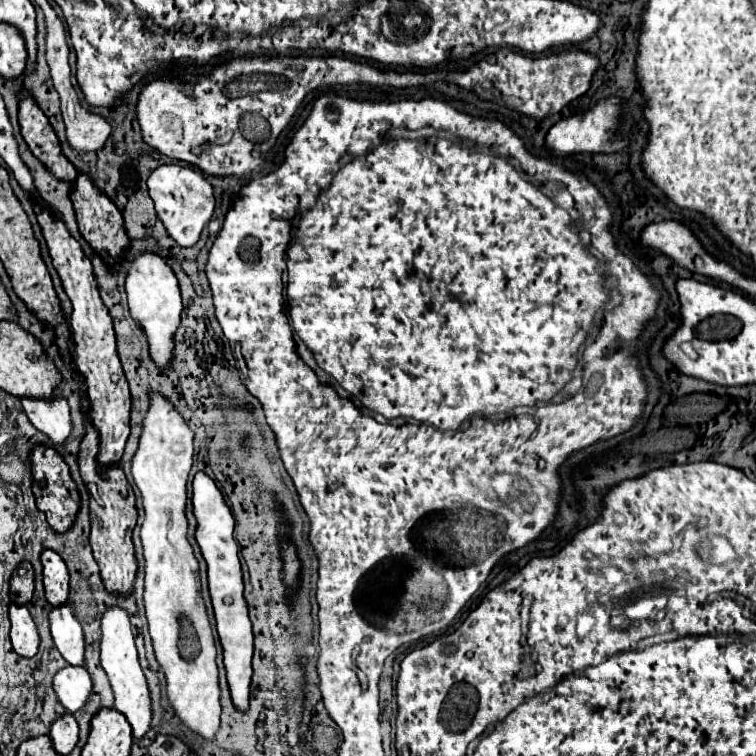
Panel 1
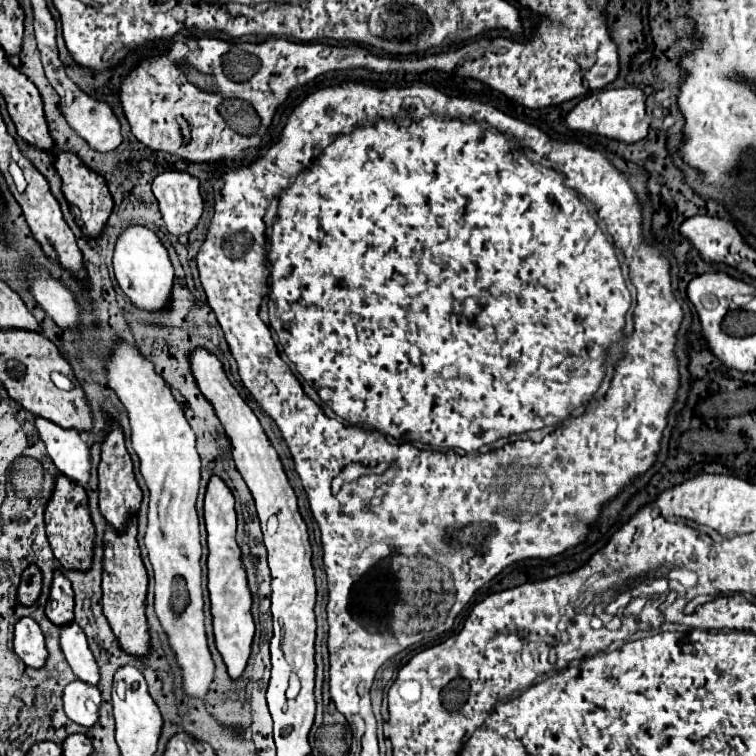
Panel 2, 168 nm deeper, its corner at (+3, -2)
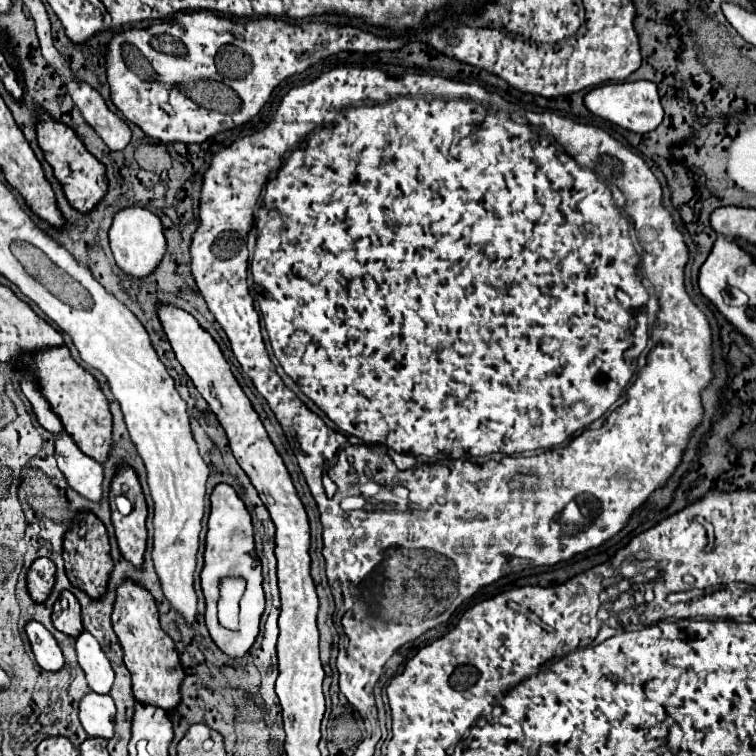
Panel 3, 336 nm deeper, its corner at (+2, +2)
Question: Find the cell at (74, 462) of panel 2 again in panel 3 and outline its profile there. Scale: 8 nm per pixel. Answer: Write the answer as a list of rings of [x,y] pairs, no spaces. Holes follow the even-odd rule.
[[[68,433],[56,437],[56,459],[58,469],[64,473],[68,485],[74,491],[80,493],[84,499],[100,503],[104,469],[98,461],[86,457]]]

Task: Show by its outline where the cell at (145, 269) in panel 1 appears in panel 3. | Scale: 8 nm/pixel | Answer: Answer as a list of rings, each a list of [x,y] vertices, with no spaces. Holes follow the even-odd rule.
[[[130,205],[126,209],[120,209],[114,215],[114,221],[112,221],[108,235],[110,235],[110,249],[114,253],[118,267],[134,277],[150,275],[166,251],[166,239],[162,233],[160,217],[140,205]]]

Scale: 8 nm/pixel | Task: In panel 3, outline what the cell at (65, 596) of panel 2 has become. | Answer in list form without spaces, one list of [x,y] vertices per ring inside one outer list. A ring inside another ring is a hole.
[[[64,591],[60,595],[60,599],[56,601],[52,621],[58,631],[62,631],[70,637],[78,637],[84,631],[82,617],[80,617],[80,603],[70,591]]]

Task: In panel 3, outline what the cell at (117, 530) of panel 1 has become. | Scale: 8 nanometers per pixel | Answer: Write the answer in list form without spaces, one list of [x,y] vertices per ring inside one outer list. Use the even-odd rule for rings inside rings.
[[[134,581],[122,583],[118,587],[118,599],[116,599],[114,613],[112,613],[112,625],[124,651],[124,663],[128,671],[132,673],[134,697],[142,705],[152,705],[172,715],[182,701],[180,685],[186,677],[186,671],[180,663],[180,655],[174,647],[174,641],[162,631],[158,623],[158,607],[152,595],[144,587],[136,585]]]

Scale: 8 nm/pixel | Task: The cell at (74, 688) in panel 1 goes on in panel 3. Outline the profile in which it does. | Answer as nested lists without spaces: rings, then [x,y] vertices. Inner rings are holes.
[[[88,693],[80,701],[80,721],[88,737],[112,739],[114,735],[114,715],[116,705],[110,695]]]

